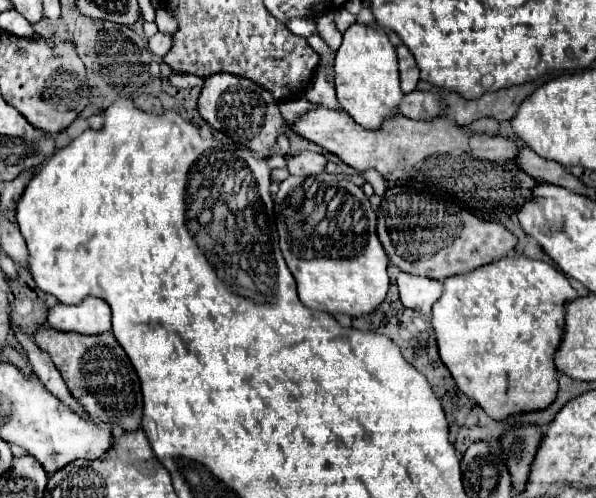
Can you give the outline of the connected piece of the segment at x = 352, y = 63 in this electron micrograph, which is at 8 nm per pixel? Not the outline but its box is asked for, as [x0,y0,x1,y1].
[336,24,404,130]

